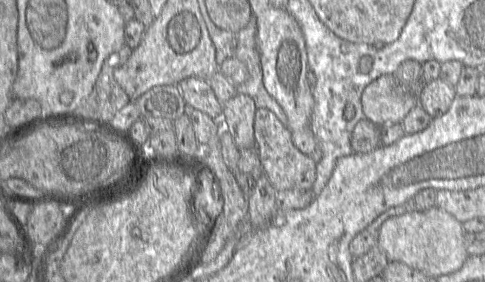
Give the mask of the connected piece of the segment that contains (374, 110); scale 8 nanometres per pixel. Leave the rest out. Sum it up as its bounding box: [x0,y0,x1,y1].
[361,74,418,126]

